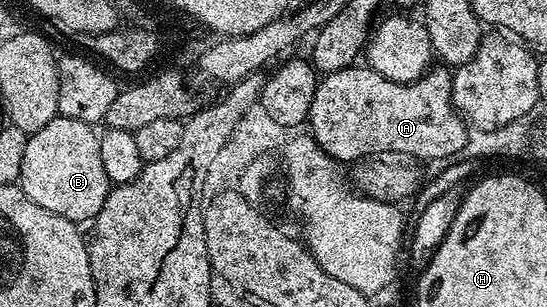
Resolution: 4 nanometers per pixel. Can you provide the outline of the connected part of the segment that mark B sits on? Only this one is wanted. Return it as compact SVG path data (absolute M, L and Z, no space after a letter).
M56 117L49 124L43 124L39 132L28 135L23 148L23 164L19 185L21 191L39 208L47 208L47 212L55 212L55 216L63 216L67 220L84 224L85 221L96 219L103 200L108 196L111 183L107 172L103 172L103 156L99 156L101 139L98 131L90 123Z

